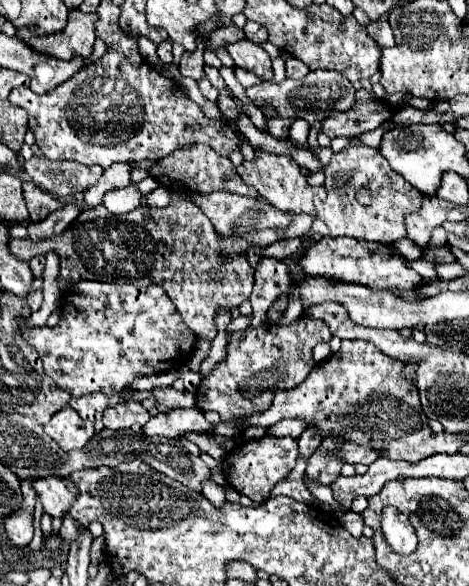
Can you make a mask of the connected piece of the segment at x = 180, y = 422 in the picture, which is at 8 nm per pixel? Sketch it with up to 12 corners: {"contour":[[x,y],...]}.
{"contour":[[198,409],[158,413],[144,435],[176,437],[212,427]]}

